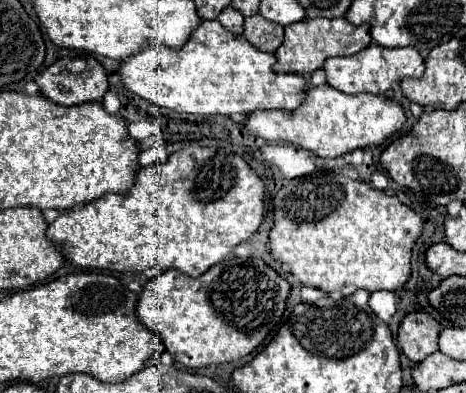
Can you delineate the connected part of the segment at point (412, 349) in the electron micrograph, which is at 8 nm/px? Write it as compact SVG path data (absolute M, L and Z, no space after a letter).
M416 311L404 317L398 329L398 343L402 347L402 353L418 363L424 361L428 355L438 351L438 333L440 333L440 323L424 313Z

